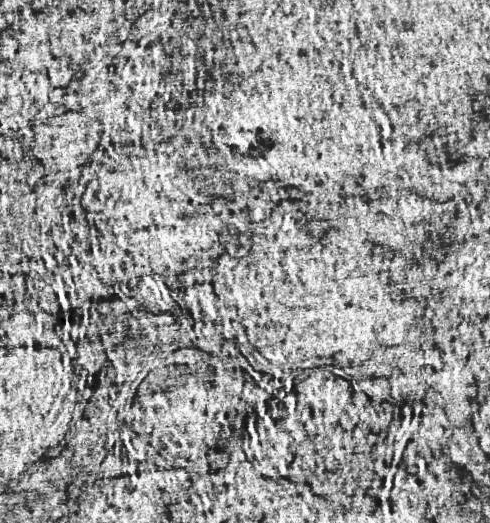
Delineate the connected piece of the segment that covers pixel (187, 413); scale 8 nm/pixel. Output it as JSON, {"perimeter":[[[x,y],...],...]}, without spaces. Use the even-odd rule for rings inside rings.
{"perimeter":[[[177,350],[139,382],[127,412],[127,426],[151,444],[161,466],[177,468],[185,474],[207,474],[227,466],[233,446],[245,428],[245,404],[241,396],[237,398],[233,378],[221,360],[201,350]]]}

